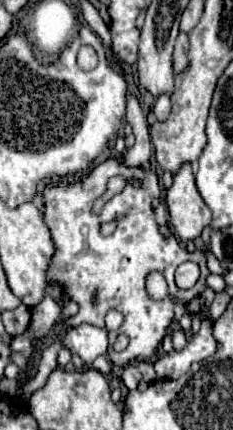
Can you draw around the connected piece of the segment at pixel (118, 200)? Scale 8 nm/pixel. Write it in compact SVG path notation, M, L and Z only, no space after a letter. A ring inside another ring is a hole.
M109 157L105 163L97 165L93 173L85 175L81 181L71 185L47 185L45 189L45 225L49 227L57 253L53 255L53 265L49 265L49 281L61 283L69 297L79 303L79 313L67 321L67 327L89 323L95 327L105 329L105 313L109 309L119 309L125 315L125 323L117 331L109 331L109 359L117 367L125 367L131 359L145 361L157 355L161 339L167 333L167 327L173 321L173 303L171 297L177 297L183 303L189 303L205 289L205 279L209 275L205 255L201 251L189 253L173 235L163 237L159 233L151 201L159 197L159 181L155 171L143 171L141 167L127 167L123 161ZM121 175L127 185L125 189L111 197L101 215L93 215L93 203L105 193L107 183L111 177ZM133 181L141 181L139 187ZM101 221L115 221L117 227L113 235L103 237L99 233ZM193 261L201 269L201 277L193 289L179 289L175 285L175 269L185 263ZM151 271L161 271L169 283L169 297L163 301L149 299L145 291L145 277ZM99 291L99 301L93 303L93 293ZM117 335L127 335L129 345L121 353L113 351L113 341Z

